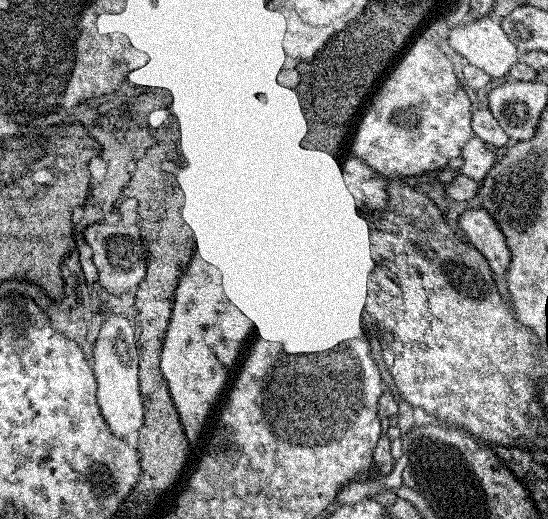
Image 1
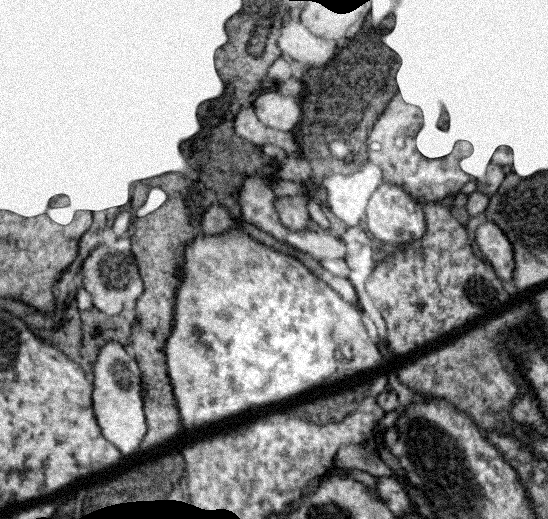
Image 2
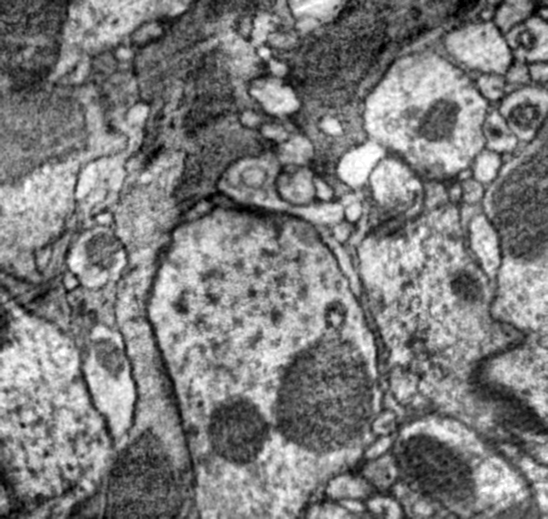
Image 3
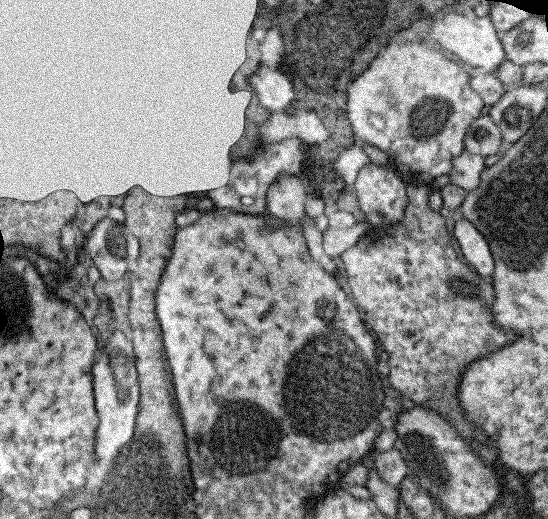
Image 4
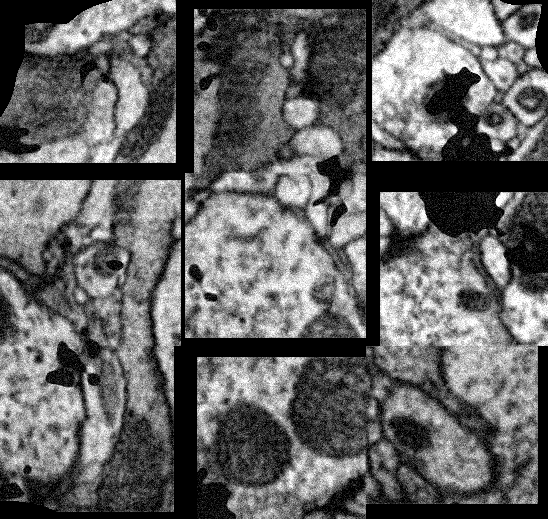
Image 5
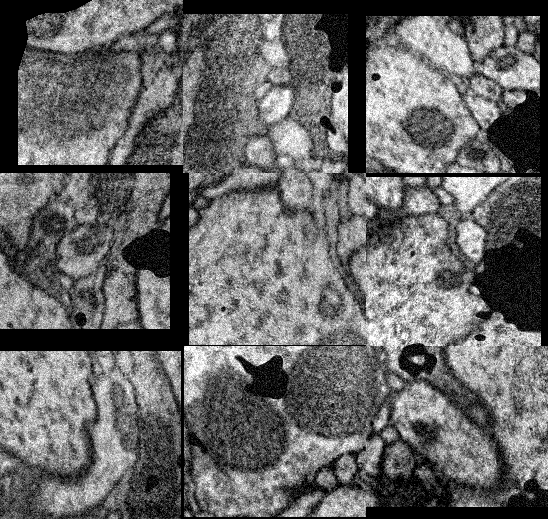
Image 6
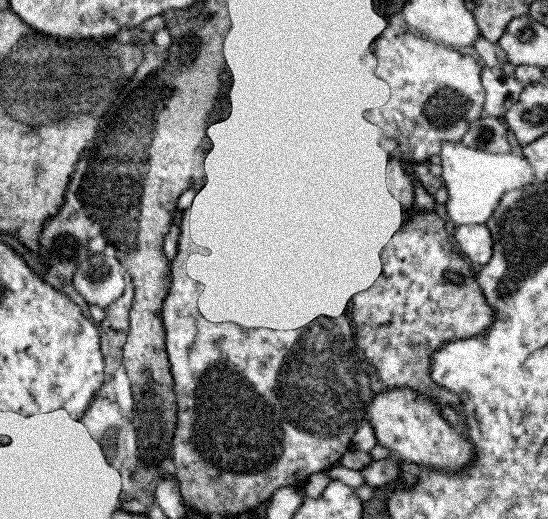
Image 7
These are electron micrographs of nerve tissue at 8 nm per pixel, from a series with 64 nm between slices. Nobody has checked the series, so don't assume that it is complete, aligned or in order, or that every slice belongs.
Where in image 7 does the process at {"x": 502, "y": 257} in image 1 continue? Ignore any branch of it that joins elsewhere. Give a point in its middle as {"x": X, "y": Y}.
{"x": 475, "y": 240}

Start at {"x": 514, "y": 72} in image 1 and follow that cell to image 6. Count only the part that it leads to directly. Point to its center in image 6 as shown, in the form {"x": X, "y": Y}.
{"x": 485, "y": 87}

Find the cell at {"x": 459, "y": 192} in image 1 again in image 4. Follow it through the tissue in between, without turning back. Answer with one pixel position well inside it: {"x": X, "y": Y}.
{"x": 451, "y": 196}

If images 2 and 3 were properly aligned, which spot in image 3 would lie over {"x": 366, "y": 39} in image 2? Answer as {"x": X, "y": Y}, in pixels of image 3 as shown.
{"x": 347, "y": 30}

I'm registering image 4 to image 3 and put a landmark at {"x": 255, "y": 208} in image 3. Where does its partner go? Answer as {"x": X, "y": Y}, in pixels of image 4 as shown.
{"x": 246, "y": 219}

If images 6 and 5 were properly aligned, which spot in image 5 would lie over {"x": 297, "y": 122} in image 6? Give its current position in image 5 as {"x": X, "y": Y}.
{"x": 328, "y": 130}

